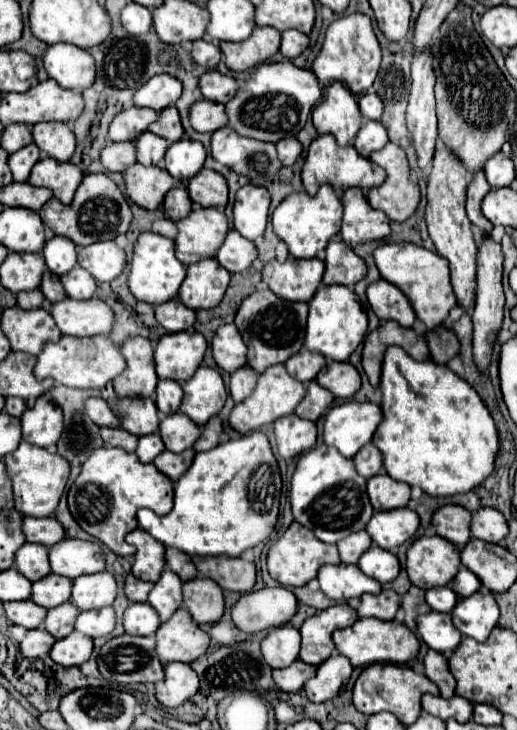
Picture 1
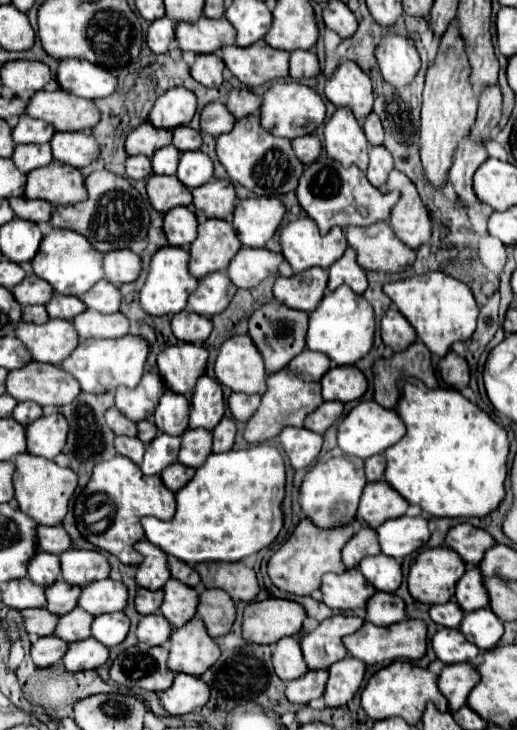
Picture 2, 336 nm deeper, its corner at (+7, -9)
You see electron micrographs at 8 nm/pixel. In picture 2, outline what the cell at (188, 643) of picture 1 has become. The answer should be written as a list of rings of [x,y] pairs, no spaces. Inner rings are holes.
[[[200,617],[190,619],[186,625],[172,631],[168,639],[168,669],[174,673],[188,673],[200,677],[220,657],[216,641],[206,633]]]

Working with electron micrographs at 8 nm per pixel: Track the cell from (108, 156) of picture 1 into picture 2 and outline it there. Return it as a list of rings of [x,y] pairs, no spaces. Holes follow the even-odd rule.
[[[146,155],[128,157],[128,161],[126,161],[126,175],[130,179],[146,179],[150,173],[152,173],[152,167],[150,167],[150,159]]]

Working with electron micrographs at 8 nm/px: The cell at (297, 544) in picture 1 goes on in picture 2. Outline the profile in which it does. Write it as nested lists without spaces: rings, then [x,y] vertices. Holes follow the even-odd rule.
[[[302,519],[290,539],[270,557],[268,561],[268,575],[272,583],[288,591],[292,595],[310,595],[320,587],[320,579],[324,573],[344,573],[346,567],[340,559],[342,547],[348,543],[348,539],[354,535],[354,527],[340,527],[340,529],[318,529],[312,525],[310,519]]]

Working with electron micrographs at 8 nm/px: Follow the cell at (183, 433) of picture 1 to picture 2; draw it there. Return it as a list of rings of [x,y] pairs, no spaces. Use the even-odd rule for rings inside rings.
[[[186,429],[182,433],[178,461],[186,467],[196,469],[210,455],[210,447],[212,447],[212,433],[210,431],[206,431],[206,429]]]

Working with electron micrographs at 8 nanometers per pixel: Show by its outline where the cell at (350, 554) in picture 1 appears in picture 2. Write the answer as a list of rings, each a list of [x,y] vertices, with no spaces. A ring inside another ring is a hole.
[[[362,527],[342,549],[342,561],[346,569],[356,567],[366,555],[378,555],[380,545],[376,539],[376,531],[370,527]]]

